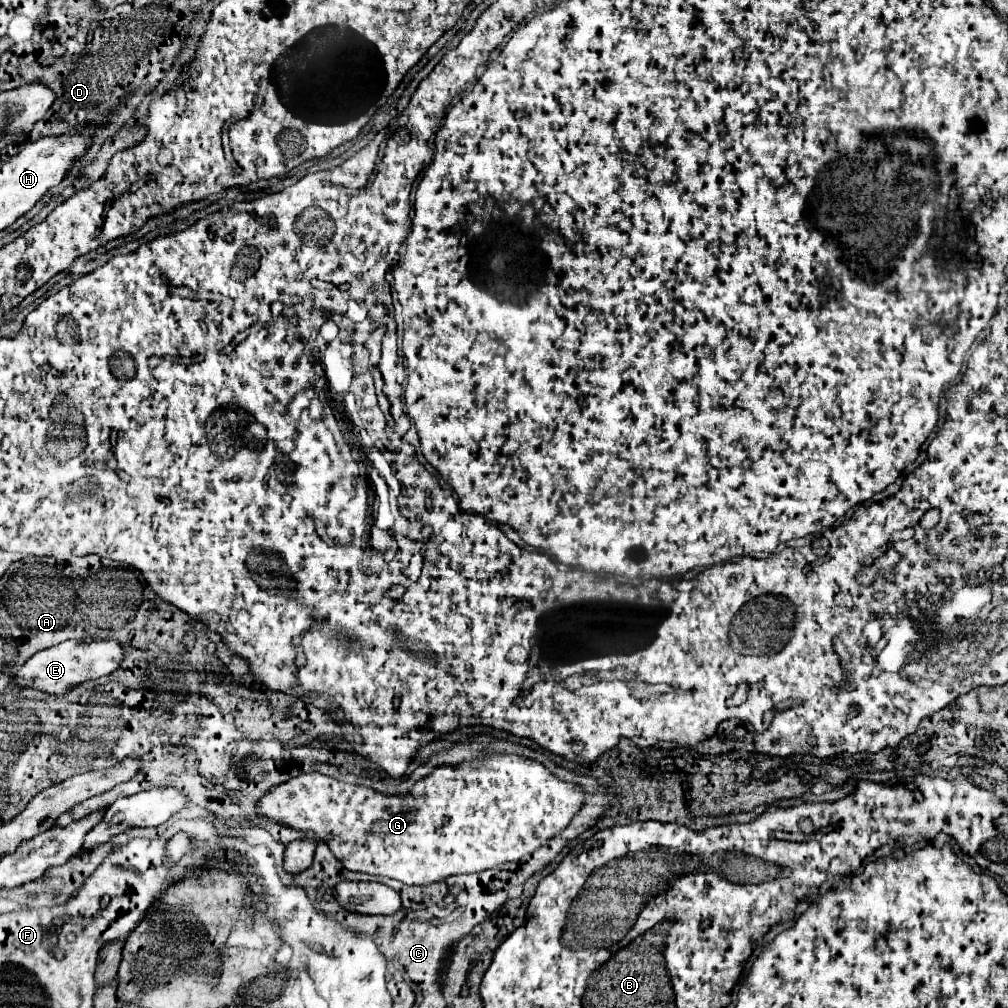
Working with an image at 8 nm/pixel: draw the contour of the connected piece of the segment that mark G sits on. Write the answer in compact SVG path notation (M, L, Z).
M518 754L478 756L458 766L440 764L428 776L420 778L408 794L380 794L372 788L346 784L320 772L300 774L286 784L272 788L260 802L258 814L302 832L314 832L328 844L332 854L354 872L380 874L404 884L432 884L452 874L480 872L510 860L520 860L560 834L584 806L584 788L566 782L532 758Z

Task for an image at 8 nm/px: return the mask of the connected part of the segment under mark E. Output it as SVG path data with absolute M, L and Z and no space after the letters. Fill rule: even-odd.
M94 638L90 642L86 640L66 640L60 642L52 648L46 648L38 654L34 654L26 664L22 664L20 668L16 668L16 680L14 680L14 688L38 688L56 696L62 696L68 688L88 682L88 680L98 680L100 676L108 676L112 674L122 658L124 658L126 648L118 642L118 640L102 640L102 638Z

